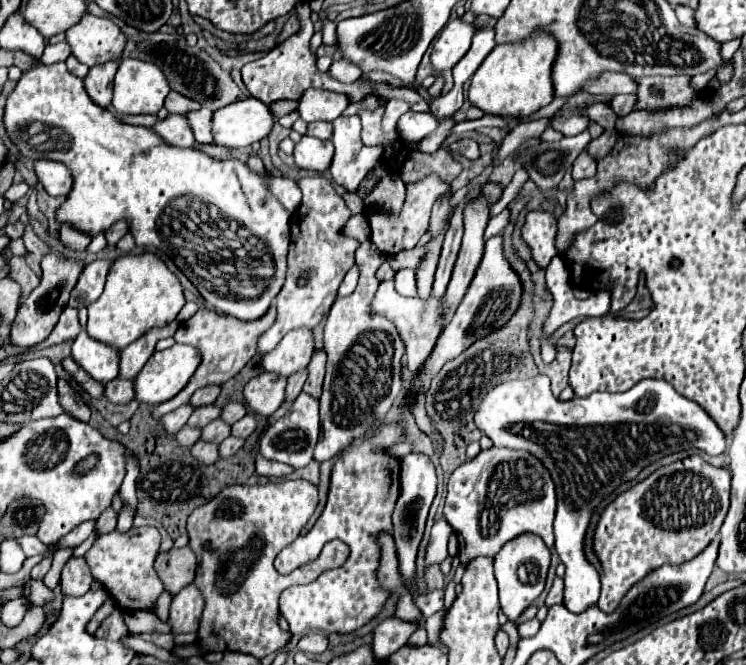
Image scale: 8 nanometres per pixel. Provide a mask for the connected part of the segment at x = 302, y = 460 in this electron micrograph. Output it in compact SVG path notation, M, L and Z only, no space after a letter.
M300 392L298 398L292 402L292 408L276 420L260 440L260 454L268 460L284 462L292 468L302 468L312 460L312 452L316 446L316 440L320 436L320 418L318 418L318 398L312 398L310 394Z

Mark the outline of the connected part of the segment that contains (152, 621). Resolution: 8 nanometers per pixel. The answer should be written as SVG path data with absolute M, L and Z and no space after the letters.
M122 610L126 626L132 634L152 634L152 632L170 632L167 622L158 620L154 612L146 610Z

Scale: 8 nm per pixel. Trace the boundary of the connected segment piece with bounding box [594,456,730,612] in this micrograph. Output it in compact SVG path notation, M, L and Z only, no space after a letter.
M698 456L658 468L644 482L616 496L600 514L594 550L602 560L598 606L614 610L626 590L664 564L698 556L718 534L730 504L730 470L708 466Z

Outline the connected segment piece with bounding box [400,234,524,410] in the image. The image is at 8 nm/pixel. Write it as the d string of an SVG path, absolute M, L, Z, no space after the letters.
M502 234L492 236L486 242L484 248L484 258L480 262L480 270L476 270L476 276L468 288L468 294L462 298L452 322L448 324L448 328L444 328L444 332L440 334L440 342L436 342L436 350L432 350L432 358L428 358L428 366L424 366L424 374L416 374L416 378L412 378L410 386L404 390L402 398L400 398L400 406L404 410L408 410L414 402L416 394L426 392L426 388L430 386L432 378L436 376L436 372L452 358L460 356L464 348L472 346L476 340L492 334L494 330L502 328L520 308L520 300L524 294L524 286L522 280L518 276L518 272L508 264L504 250L502 250Z

